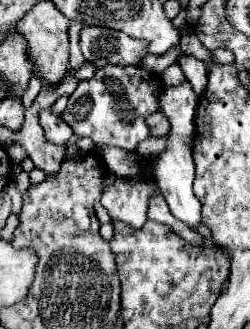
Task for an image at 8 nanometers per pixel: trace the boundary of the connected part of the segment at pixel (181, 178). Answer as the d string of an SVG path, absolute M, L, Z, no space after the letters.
M181 83L179 87L165 87L159 95L159 109L161 113L165 113L165 117L171 123L171 131L169 131L169 141L165 151L155 159L153 165L153 175L157 179L159 191L165 197L165 201L169 203L171 213L183 221L187 227L197 227L201 223L201 203L195 197L191 185L193 185L193 177L195 177L195 165L193 165L193 149L191 149L191 141L195 135L195 125L193 125L193 117L195 117L195 109L197 109L197 101L199 97L195 95L191 83Z

